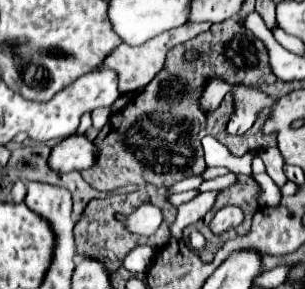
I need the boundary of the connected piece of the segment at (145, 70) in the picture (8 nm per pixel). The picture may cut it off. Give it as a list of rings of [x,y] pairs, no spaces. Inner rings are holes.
[[[191,23],[191,25],[183,25],[171,31],[165,31],[163,35],[157,35],[155,39],[149,39],[147,43],[139,45],[139,47],[129,47],[129,45],[119,45],[115,47],[115,51],[111,51],[111,55],[107,55],[107,59],[103,59],[103,63],[95,69],[95,71],[103,71],[103,69],[111,69],[119,75],[119,93],[133,93],[143,89],[163,67],[165,63],[165,55],[169,49],[173,49],[177,43],[185,43],[193,37],[197,37],[199,33],[207,31],[211,27],[211,23]]]

